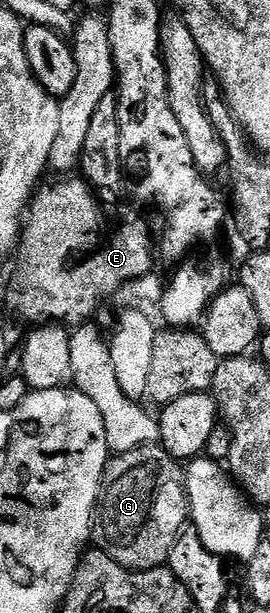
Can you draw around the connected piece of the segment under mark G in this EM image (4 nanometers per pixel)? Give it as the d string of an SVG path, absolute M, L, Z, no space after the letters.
M162 445L116 454L103 470L90 541L126 570L153 570L166 563L177 536L188 525L185 470Z

